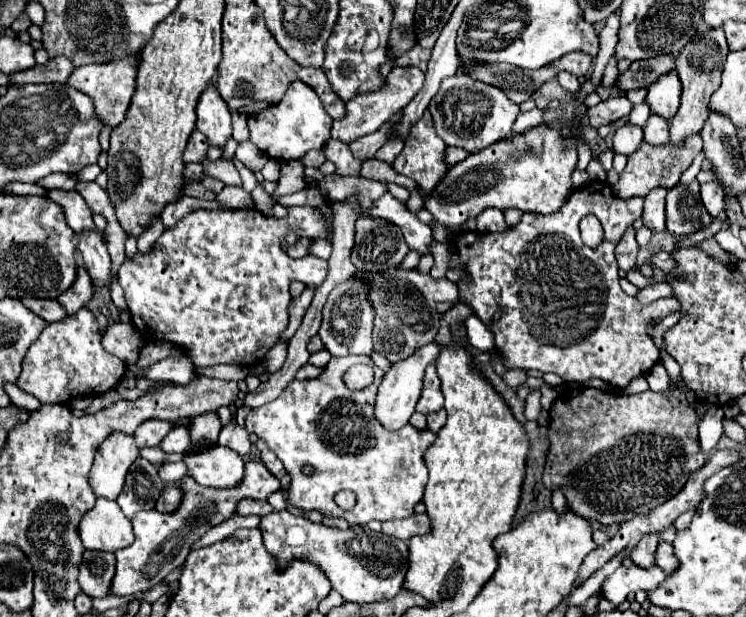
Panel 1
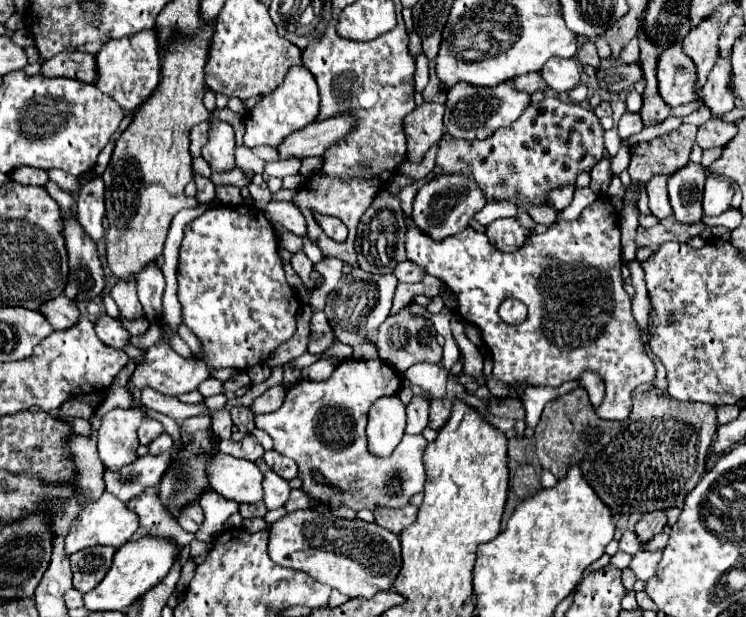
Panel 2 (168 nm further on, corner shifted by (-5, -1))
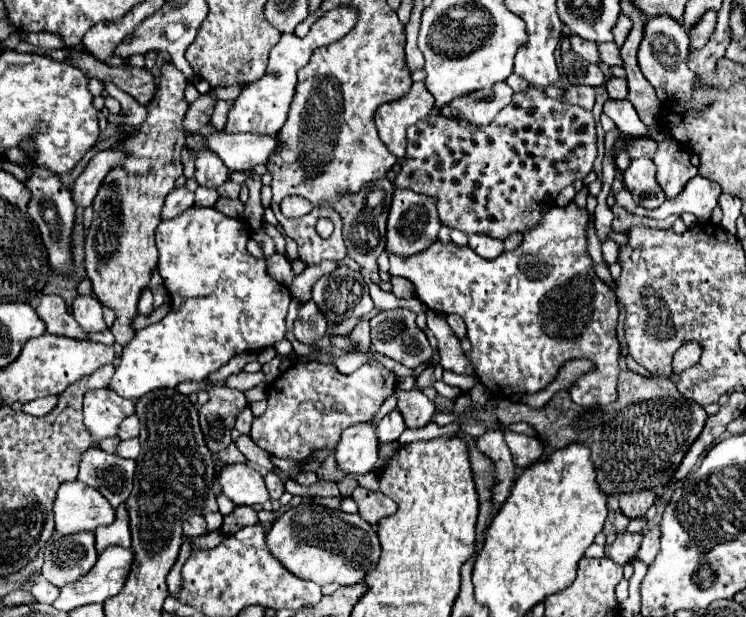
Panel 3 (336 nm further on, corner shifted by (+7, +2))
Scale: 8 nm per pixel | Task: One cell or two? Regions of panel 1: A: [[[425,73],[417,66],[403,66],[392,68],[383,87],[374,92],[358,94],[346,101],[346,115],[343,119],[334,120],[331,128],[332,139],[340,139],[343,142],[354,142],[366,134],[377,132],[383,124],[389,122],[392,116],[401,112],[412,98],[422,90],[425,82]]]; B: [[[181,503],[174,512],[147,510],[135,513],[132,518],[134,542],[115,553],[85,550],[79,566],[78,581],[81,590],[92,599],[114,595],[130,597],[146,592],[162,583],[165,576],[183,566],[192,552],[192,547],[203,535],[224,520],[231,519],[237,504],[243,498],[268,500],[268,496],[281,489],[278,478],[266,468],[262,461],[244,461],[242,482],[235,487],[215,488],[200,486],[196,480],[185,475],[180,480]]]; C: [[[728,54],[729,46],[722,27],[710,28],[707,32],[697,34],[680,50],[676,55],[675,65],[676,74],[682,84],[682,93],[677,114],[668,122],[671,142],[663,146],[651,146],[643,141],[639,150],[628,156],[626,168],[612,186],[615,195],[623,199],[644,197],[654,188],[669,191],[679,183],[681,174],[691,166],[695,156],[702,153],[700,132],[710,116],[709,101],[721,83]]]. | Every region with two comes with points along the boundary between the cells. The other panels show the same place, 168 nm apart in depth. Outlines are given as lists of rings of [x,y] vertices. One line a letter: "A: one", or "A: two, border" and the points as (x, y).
A: one
B: two, border (115, 553), (114, 576), (110, 583), (110, 593)
C: two, border (699, 134), (694, 133), (690, 135), (681, 146), (670, 144)

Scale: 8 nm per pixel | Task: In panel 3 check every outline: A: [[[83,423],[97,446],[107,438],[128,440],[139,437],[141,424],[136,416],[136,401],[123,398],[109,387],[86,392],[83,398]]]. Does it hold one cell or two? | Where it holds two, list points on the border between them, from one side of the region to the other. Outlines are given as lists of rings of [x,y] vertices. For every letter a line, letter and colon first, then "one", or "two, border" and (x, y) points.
A: two, border (135, 413), (130, 414), (120, 424), (117, 432), (118, 435)

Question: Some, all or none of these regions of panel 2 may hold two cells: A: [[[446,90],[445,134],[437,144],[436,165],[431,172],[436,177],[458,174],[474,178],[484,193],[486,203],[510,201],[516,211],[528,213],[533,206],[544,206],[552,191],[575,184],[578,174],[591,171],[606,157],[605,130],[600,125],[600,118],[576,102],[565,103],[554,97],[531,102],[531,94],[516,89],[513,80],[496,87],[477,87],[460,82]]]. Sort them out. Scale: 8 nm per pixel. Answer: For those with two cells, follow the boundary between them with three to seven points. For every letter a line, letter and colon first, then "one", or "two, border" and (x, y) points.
A: two, border (531, 102), (510, 126), (499, 127), (485, 138), (455, 138), (445, 132)

